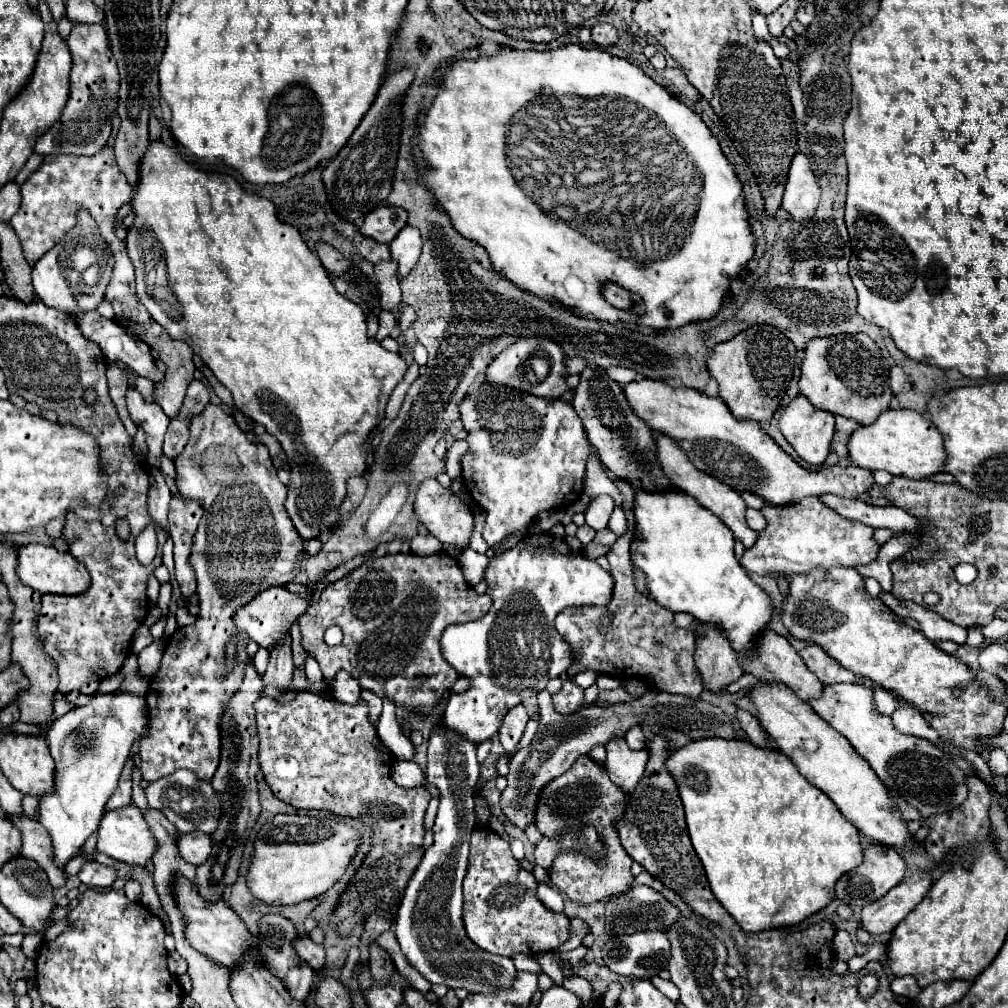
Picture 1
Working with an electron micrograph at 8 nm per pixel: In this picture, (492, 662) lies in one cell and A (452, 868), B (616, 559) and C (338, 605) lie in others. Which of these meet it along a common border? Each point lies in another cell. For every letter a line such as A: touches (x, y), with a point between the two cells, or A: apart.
A: touches (458, 731)
B: touches (578, 606)
C: touches (459, 623)

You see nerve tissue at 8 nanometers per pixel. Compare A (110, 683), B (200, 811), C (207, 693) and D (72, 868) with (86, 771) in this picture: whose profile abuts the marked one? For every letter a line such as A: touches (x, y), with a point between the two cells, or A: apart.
A: touches (108, 693)
B: apart
C: touches (147, 711)
D: touches (71, 859)

